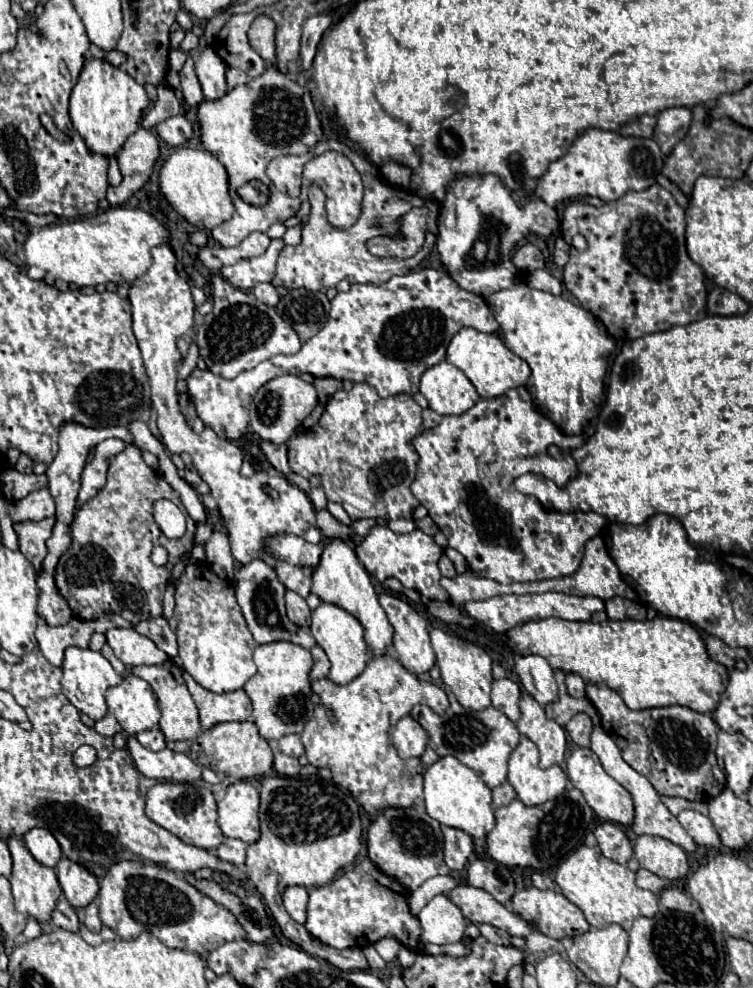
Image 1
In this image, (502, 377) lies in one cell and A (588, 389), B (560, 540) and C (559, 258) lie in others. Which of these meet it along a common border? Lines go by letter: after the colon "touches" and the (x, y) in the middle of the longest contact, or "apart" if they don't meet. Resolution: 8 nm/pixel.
A: touches (517, 356)
B: touches (504, 392)
C: apart

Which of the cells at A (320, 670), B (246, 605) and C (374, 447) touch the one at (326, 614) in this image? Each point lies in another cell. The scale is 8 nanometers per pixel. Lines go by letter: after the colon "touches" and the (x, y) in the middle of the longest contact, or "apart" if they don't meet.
A: touches (327, 657)
B: touches (311, 634)
C: apart

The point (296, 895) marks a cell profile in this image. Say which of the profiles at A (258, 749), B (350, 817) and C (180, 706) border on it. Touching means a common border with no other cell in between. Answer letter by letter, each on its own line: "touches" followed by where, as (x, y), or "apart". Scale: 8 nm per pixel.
A: apart
B: touches (298, 885)
C: apart

